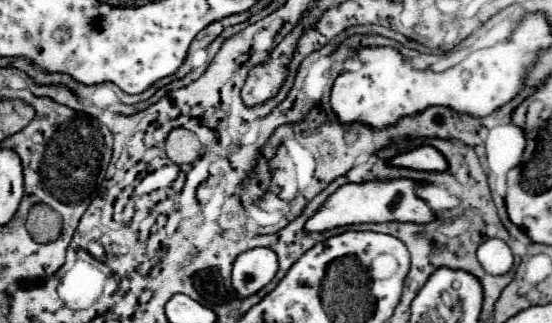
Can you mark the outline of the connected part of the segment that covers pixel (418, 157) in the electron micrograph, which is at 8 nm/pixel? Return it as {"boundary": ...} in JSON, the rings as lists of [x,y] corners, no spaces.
{"boundary":[[[418,146],[406,152],[400,152],[396,158],[390,160],[392,166],[410,168],[420,172],[446,172],[446,158],[432,146]]]}

